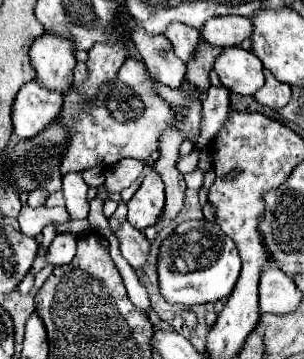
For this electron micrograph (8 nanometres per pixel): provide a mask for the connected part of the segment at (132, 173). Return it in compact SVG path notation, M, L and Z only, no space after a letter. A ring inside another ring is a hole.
M125 159L125 161L121 161L121 165L111 167L111 171L107 173L107 179L105 179L107 195L121 193L123 189L127 189L141 175L143 167L145 167L145 161L139 161L139 159Z

